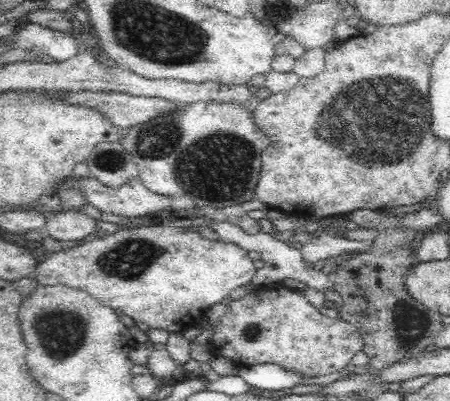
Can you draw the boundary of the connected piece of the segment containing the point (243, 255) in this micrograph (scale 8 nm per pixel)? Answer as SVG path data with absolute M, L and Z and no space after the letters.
M160 224L142 227L134 227L129 229L121 229L114 233L106 231L97 231L92 237L85 238L82 242L67 244L62 250L55 253L48 253L45 260L43 260L36 269L34 279L40 283L64 283L77 290L84 290L94 295L96 299L100 299L102 303L110 305L114 310L120 314L127 314L133 318L135 322L144 322L150 326L150 329L162 329L169 333L182 334L188 328L195 328L204 316L207 310L218 304L218 302L226 302L230 300L232 290L250 284L254 274L258 272L254 266L254 260L248 257L248 251L240 248L235 244L228 244L218 240L209 240L200 235L198 231L192 231L190 227L177 227L173 224Z

